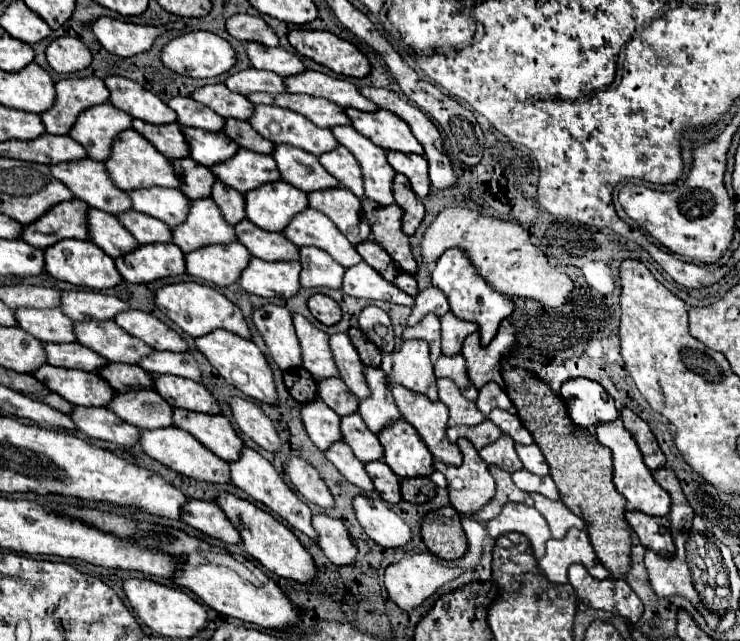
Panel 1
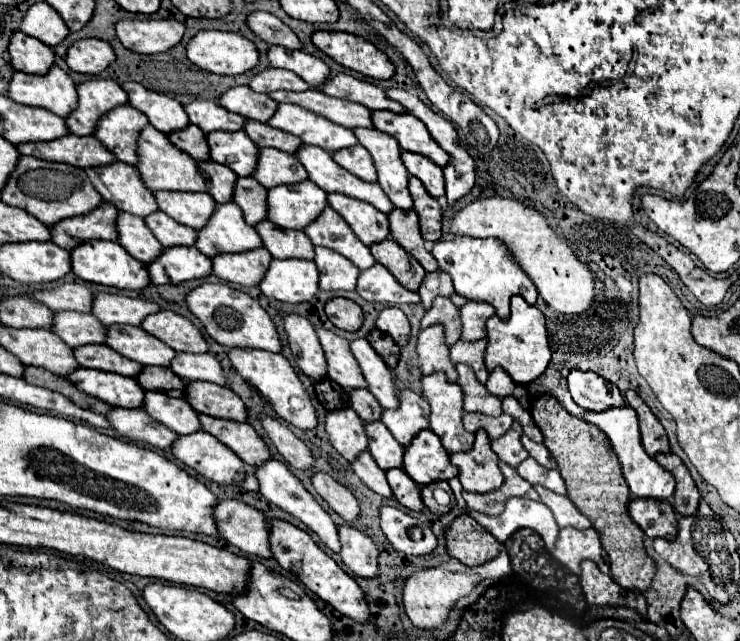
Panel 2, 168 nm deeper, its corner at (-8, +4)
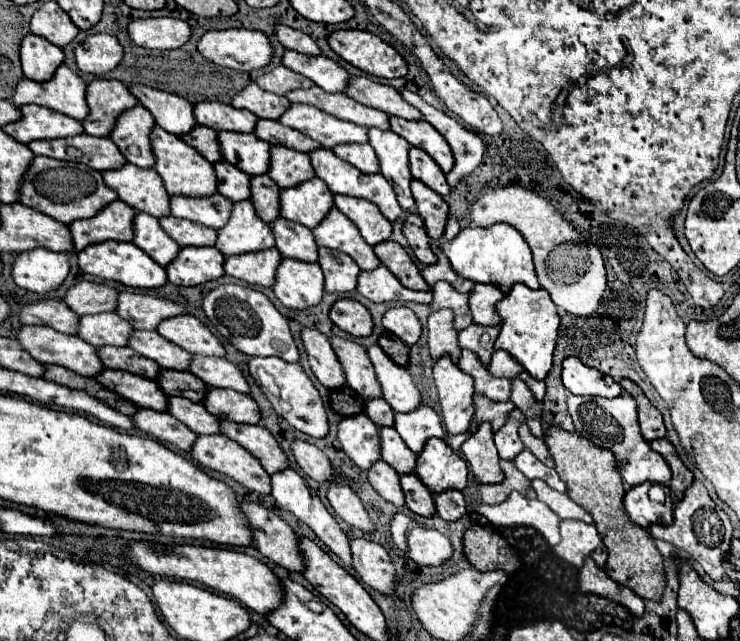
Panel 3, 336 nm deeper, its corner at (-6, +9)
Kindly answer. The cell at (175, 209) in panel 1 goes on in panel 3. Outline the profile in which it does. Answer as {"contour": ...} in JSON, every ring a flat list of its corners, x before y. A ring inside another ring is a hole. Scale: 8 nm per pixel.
{"contour":[[220,193,210,197,186,197,186,195,174,195,170,197,170,213,180,219,188,219,212,229,218,229,220,225,226,225,230,217,232,201,222,197]]}

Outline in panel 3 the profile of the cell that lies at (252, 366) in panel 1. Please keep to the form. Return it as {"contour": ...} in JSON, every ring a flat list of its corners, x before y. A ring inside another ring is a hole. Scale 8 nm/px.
{"contour":[[250,357,248,369,256,385,272,403,274,411,280,417,284,417,292,427,312,437,324,437,328,433,328,419,326,419,326,411,318,395,318,389,314,387,314,383,308,379,308,375,298,363,288,363,278,357]]}

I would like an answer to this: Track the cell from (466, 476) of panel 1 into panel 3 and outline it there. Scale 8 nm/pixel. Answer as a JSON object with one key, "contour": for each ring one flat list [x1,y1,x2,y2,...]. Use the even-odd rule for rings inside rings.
{"contour":[[482,423,478,431,462,443,460,453,470,465,470,471,478,483,500,483,504,479,504,473,498,465,500,457,492,441,490,423]]}

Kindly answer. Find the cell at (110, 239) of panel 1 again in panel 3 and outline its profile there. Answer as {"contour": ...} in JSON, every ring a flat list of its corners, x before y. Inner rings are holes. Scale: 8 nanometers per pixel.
{"contour":[[136,213,132,229,134,229,132,243,140,247,144,253,148,253,158,265,166,267,178,255,180,245,166,237,156,217,148,213]]}

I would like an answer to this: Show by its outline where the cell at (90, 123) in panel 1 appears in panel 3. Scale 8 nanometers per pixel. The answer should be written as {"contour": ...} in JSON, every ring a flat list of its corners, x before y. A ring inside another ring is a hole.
{"contour":[[138,103,136,107,126,109,122,115,118,115,116,125,108,137,116,143,120,153,130,163,148,169,154,165,150,137,148,137,152,127,154,127,152,113]]}

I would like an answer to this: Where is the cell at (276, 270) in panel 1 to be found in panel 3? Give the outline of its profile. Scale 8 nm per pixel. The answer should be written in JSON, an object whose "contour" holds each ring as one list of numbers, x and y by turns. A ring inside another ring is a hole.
{"contour":[[282,259,272,291,276,293,278,301,290,309,306,309,318,305,324,295,322,269,318,263]]}

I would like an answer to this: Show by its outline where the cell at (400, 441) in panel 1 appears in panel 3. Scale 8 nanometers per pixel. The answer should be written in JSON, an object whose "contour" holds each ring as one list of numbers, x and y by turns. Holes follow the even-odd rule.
{"contour":[[432,437,426,441,422,453,418,453,416,475,432,493,444,489,462,491,468,483,468,465,446,445,446,441]]}

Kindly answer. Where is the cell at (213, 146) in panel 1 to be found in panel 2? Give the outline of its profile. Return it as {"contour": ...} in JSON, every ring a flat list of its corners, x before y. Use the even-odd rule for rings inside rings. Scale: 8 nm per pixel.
{"contour":[[244,130,240,132,212,132,206,136,210,144,210,156,214,162,228,166,238,176,252,176,256,170,260,148,248,138]]}

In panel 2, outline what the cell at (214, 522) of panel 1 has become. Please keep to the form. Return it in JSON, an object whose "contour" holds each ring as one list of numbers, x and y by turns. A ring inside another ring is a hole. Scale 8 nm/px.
{"contour":[[222,500,216,506,214,516,218,532,222,538,226,538,226,542,248,554,272,558,270,522,260,510,240,500]]}

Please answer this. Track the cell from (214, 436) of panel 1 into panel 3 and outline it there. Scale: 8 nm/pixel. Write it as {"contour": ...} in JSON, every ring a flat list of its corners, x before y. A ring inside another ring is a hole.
{"contour":[[220,421,220,433,234,439,246,451,250,451,266,473,276,473,288,467,288,459,284,451,278,447,276,439,260,425,240,425,234,421]]}

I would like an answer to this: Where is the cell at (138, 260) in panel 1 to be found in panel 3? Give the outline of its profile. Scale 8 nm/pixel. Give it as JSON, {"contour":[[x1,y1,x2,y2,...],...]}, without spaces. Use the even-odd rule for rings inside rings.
{"contour":[[182,247,174,261,166,265,168,281,174,285,200,285,218,279,224,269,224,255,214,247]]}

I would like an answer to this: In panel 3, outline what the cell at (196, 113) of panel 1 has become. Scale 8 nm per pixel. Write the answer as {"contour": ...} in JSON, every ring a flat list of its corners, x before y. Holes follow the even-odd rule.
{"contour":[[200,101,194,105,194,117,198,125,210,127,214,131,240,131,252,133,258,117,250,111,234,109,232,105,220,101]]}

